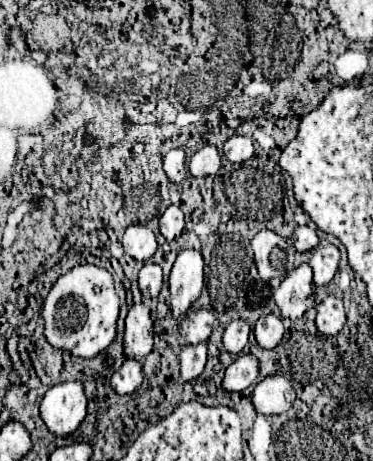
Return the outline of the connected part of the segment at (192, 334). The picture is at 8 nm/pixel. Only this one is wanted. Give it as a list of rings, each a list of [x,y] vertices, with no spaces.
[[[200,309],[200,311],[192,311],[188,315],[188,333],[186,333],[186,341],[190,345],[198,345],[202,341],[208,341],[212,329],[214,329],[216,317],[212,315],[212,311],[208,309]]]

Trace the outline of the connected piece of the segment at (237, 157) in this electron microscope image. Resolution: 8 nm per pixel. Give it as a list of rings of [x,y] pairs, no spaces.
[[[232,135],[226,143],[224,143],[224,157],[232,163],[244,163],[254,155],[254,147],[252,147],[252,139],[250,137],[242,137],[242,135]]]

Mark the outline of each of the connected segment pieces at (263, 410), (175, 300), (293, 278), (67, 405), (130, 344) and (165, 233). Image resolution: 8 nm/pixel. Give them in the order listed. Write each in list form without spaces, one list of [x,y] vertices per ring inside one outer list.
[[[270,375],[252,391],[252,405],[260,415],[286,413],[296,399],[290,379],[284,375]]]
[[[184,249],[170,271],[170,311],[174,319],[182,319],[200,297],[204,287],[204,259],[194,249]]]
[[[300,265],[292,273],[286,275],[282,285],[274,293],[274,301],[284,319],[298,319],[308,309],[314,307],[314,299],[310,299],[314,291],[312,269],[308,265]]]
[[[68,381],[46,391],[40,417],[56,437],[72,435],[86,417],[86,397],[80,381]]]
[[[136,303],[126,317],[126,329],[124,329],[124,355],[126,359],[144,361],[144,357],[152,351],[152,319],[150,309],[144,303]]]
[[[170,205],[164,215],[160,217],[160,223],[158,223],[158,229],[162,233],[162,237],[166,241],[172,241],[174,237],[178,237],[184,229],[184,213],[180,207],[176,205]]]

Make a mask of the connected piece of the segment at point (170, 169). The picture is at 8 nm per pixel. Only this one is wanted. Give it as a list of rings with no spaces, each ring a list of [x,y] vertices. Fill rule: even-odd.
[[[172,149],[164,155],[164,173],[172,183],[182,183],[186,179],[186,161],[182,149]]]

